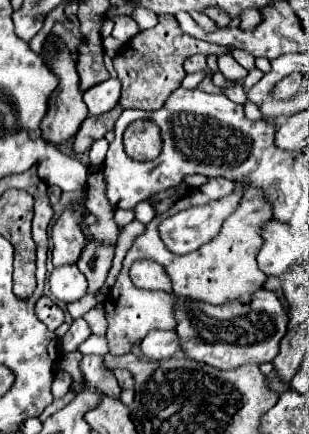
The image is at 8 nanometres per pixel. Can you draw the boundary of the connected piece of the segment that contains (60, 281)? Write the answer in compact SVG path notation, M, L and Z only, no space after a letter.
M75 264L55 268L49 276L49 286L51 294L65 304L79 300L87 292L87 280Z

